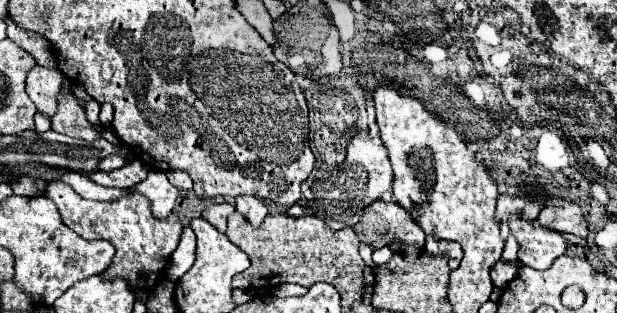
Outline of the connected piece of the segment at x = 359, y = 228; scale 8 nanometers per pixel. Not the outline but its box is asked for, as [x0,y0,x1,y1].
[353,200,425,248]

